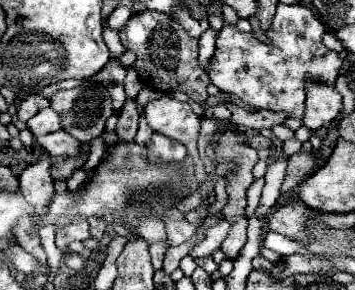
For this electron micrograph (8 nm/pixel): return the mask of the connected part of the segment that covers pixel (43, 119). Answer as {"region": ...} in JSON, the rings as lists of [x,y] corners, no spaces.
{"region":[[[44,108],[40,110],[36,116],[32,116],[28,122],[26,122],[28,130],[38,136],[38,134],[50,134],[50,132],[56,132],[60,130],[60,114],[56,114],[54,110],[50,108]]]}

